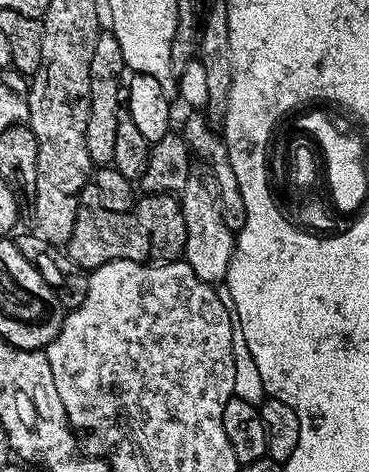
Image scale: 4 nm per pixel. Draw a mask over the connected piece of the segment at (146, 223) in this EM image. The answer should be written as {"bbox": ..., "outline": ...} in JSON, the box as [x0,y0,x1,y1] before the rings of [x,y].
{"bbox":[66,183,186,271],"outline":[[[89,183],[80,193],[80,206],[76,211],[74,231],[68,240],[66,252],[74,263],[91,271],[114,259],[145,263],[174,261],[183,254],[185,243],[186,221],[175,196],[167,193],[144,195],[129,213],[115,213],[106,211],[106,207],[100,205],[98,187]]]}

